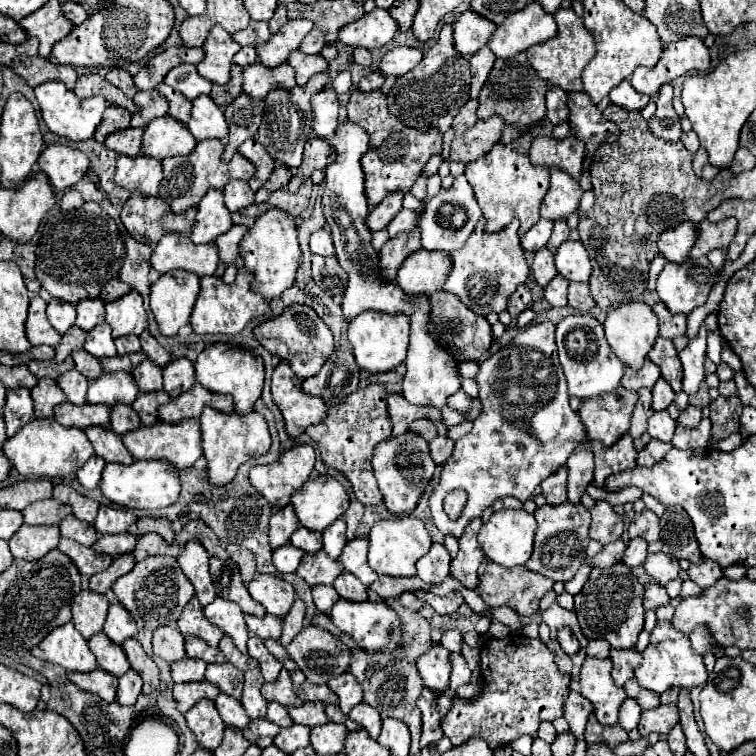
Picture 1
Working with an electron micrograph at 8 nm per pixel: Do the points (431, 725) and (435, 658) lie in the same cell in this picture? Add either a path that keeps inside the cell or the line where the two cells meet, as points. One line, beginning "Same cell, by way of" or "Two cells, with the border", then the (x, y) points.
Two cells, with the border (424, 687), (429, 688), (429, 690), (434, 690), (439, 694), (444, 694), (447, 692)

